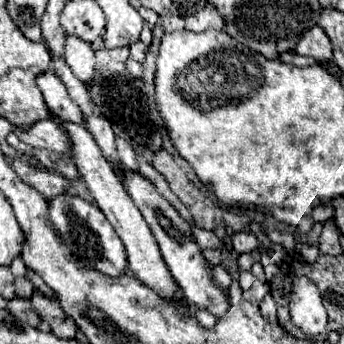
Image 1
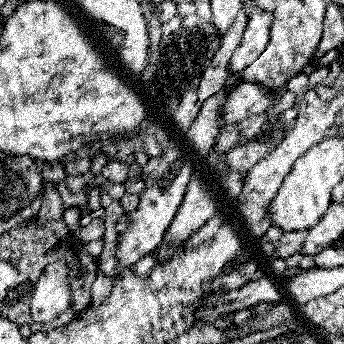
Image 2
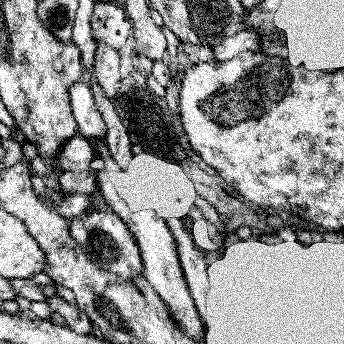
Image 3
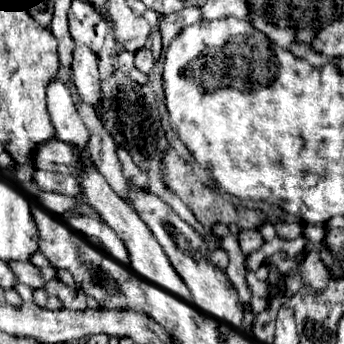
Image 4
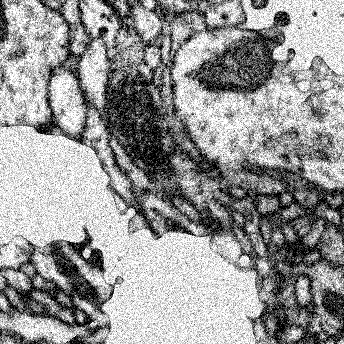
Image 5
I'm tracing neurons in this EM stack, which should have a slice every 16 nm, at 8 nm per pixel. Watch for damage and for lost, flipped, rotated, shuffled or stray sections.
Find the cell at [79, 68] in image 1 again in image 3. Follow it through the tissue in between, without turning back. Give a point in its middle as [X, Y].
[107, 63]

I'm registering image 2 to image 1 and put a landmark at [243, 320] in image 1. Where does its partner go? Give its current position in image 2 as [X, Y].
[132, 295]

